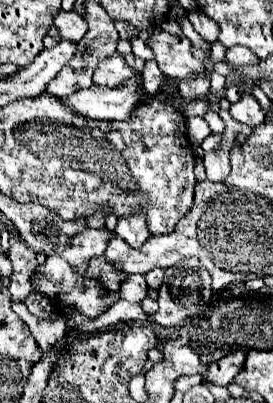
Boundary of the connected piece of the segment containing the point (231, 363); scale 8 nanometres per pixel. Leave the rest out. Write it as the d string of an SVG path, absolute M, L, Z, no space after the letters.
M230 352L230 356L224 356L222 360L214 362L214 368L208 368L208 378L216 386L226 386L234 380L234 376L242 370L246 360L246 352Z

